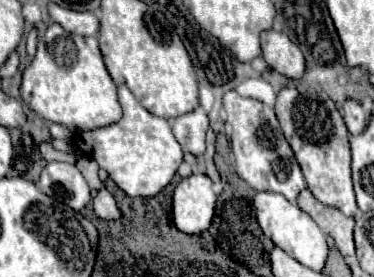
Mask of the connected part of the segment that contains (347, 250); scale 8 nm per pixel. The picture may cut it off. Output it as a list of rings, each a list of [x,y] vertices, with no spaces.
[[[304,188],[298,194],[298,206],[310,214],[310,218],[336,240],[336,248],[342,252],[342,256],[352,256],[354,254],[354,218],[344,216],[338,208],[326,206],[310,194],[308,188]]]

